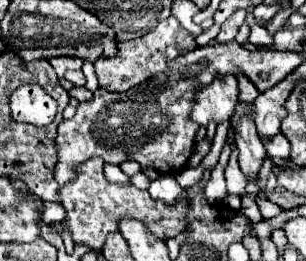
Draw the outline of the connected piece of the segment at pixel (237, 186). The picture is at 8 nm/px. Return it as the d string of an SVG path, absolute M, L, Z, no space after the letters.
M232 145L232 153L228 165L225 169L224 176L226 180L227 190L229 194L237 195L240 198L247 195L245 187L246 179L239 167L238 163L239 151L235 145Z

